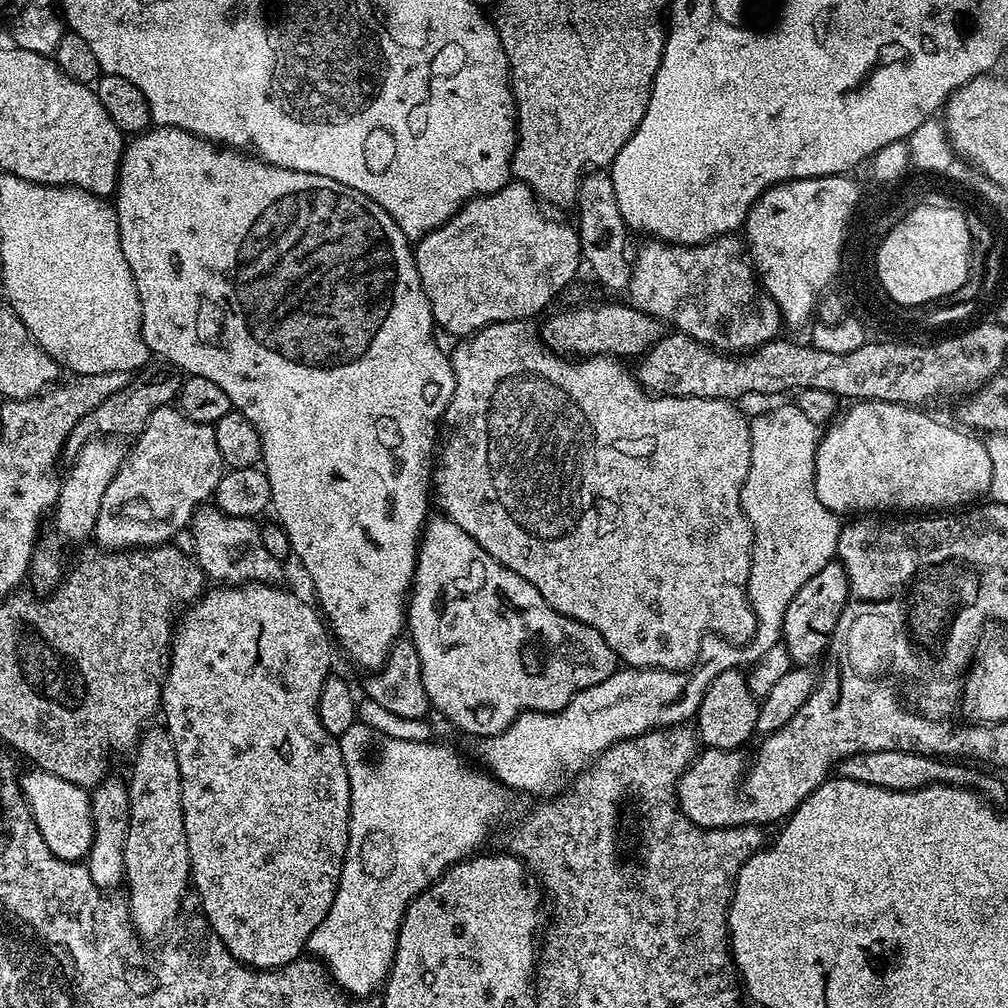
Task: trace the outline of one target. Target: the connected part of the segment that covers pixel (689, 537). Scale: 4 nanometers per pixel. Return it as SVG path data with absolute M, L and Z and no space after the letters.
M511 320L510 322L491 324L480 332L475 332L472 336L461 339L457 343L460 345L454 350L451 349L454 394L450 398L448 409L444 412L442 443L438 448L438 463L434 468L434 496L435 499L436 496L440 499L440 504L444 507L441 508L443 515L447 516L449 520L453 520L458 526L462 526L462 530L466 530L466 534L470 534L470 538L474 538L474 542L478 542L478 546L482 546L498 562L502 562L502 566L514 570L514 574L526 578L526 582L530 582L530 586L534 586L534 590L538 590L538 594L542 594L542 598L546 598L546 602L555 612L559 612L561 616L569 616L571 620L577 620L594 630L598 630L598 634L602 634L602 638L606 638L606 642L614 649L617 657L629 668L665 668L668 672L687 670L696 663L702 646L702 638L709 633L713 636L723 636L725 640L733 642L751 640L752 635L756 633L756 615L751 602L748 601L748 579L750 578L750 562L752 561L752 527L742 510L742 502L740 501L742 486L746 482L746 474L750 470L750 446L752 445L750 430L752 426L749 417L743 414L731 400L658 396L645 392L635 375L629 369L627 372L626 369L619 368L616 365L619 363L616 362L605 362L600 358L580 358L577 360L565 358L559 352L554 352L544 345L543 339L538 335L537 325L536 328L534 325L535 323L526 320Z

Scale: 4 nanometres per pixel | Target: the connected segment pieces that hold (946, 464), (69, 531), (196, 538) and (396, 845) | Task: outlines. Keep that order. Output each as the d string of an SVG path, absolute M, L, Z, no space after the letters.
M862 400L847 407L823 429L816 448L816 493L822 506L837 514L888 514L891 508L901 508L904 514L911 508L956 510L988 492L992 477L988 446L983 439L975 440L971 431L939 424L924 410L906 404Z
M95 436L82 446L82 450L71 461L72 469L63 473L60 480L60 493L51 513L50 521L56 527L56 536L64 544L80 544L91 537L96 530L98 510L102 506L102 494L106 494L106 486L114 482L114 474L124 464L126 448L119 439L110 436Z
M201 506L192 515L191 551L209 581L219 582L224 586L276 584L279 581L281 561L276 560L274 554L266 550L266 546L262 546L260 524L252 520L255 519L244 514L229 514L215 506Z
M361 722L350 726L350 730L346 730L346 734L342 734L338 738L340 749L342 750L342 758L346 762L346 774L350 778L348 849L344 855L344 865L340 871L340 880L336 884L334 902L330 906L326 918L322 918L322 922L310 934L307 946L307 951L326 969L333 985L339 991L346 992L353 998L373 995L387 981L388 969L392 967L392 959L396 957L396 939L400 933L400 923L410 901L416 899L425 888L429 888L432 883L445 875L453 864L465 859L469 854L475 853L479 849L476 847L487 836L488 831L504 818L514 815L523 806L523 800L525 800L515 793L513 789L506 787L500 780L489 775L487 771L481 770L479 767L477 767L478 769L471 768L470 765L464 764L463 758L454 749L447 748L444 744L434 744L435 742L429 741L385 739L383 741L384 745L380 748L380 764L371 764L368 761L368 743L371 742L372 738L374 738L373 730Z

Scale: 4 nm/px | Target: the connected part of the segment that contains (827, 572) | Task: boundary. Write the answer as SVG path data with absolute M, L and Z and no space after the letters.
M838 562L822 566L798 594L786 606L786 618L784 619L784 635L782 642L788 647L793 661L800 666L808 666L825 651L829 651L832 635L838 626L838 618L848 601L848 575L846 570Z

